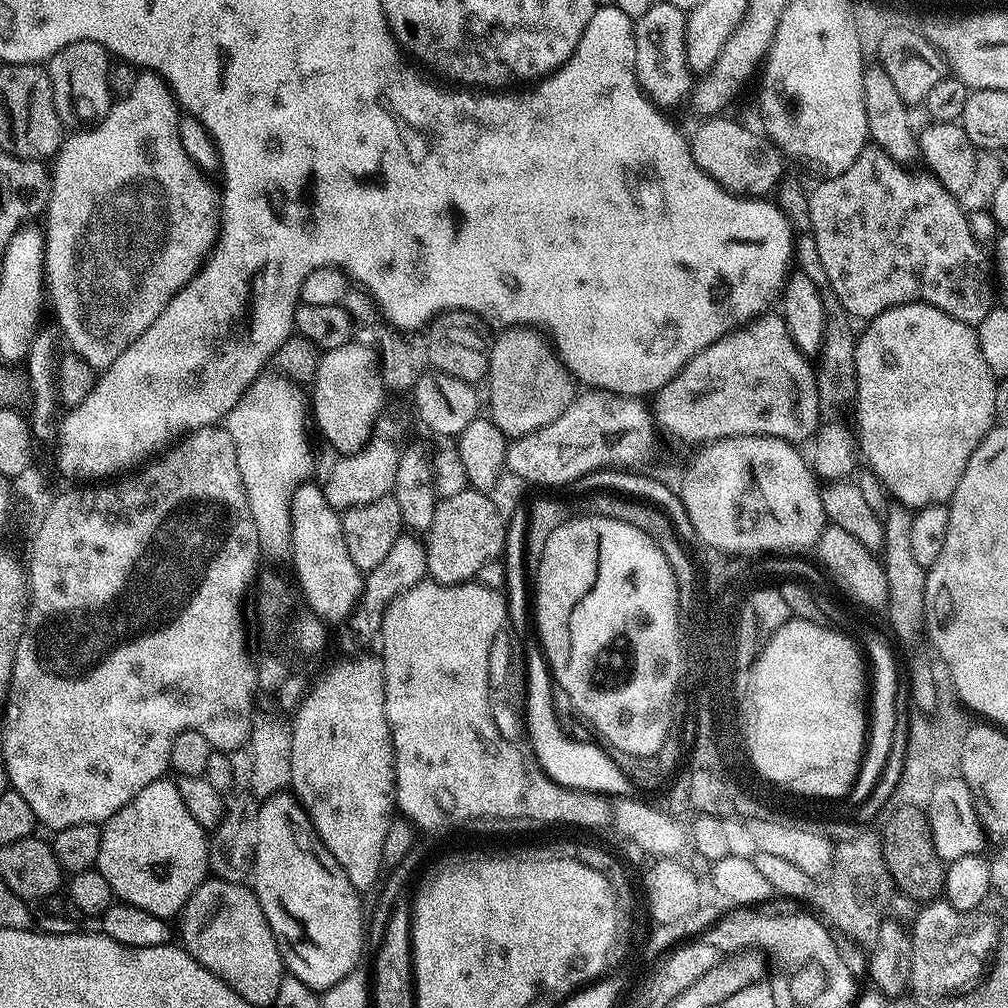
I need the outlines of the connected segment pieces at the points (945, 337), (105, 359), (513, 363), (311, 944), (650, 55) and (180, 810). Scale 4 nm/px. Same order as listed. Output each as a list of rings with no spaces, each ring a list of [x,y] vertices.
[[[899,304],[882,314],[873,316],[867,321],[868,328],[859,333],[856,341],[856,377],[858,378],[858,390],[854,401],[854,413],[856,412],[856,428],[858,433],[858,448],[866,459],[867,467],[871,468],[874,474],[884,484],[889,497],[895,503],[903,504],[911,510],[919,510],[931,504],[947,505],[951,500],[954,490],[958,490],[958,482],[962,482],[962,470],[970,462],[970,454],[978,450],[978,442],[986,438],[986,434],[997,423],[996,414],[996,393],[998,391],[998,380],[987,365],[980,349],[977,329],[966,322],[958,322],[958,318],[950,318],[942,310],[938,310],[929,304]]]
[[[147,70],[141,71],[137,75],[136,81],[134,82],[134,90],[130,90],[130,94],[119,97],[113,103],[112,107],[108,109],[106,118],[102,118],[98,124],[92,125],[90,128],[83,130],[73,131],[71,134],[65,135],[63,137],[60,151],[56,153],[54,157],[54,163],[51,165],[52,173],[52,200],[48,204],[48,210],[46,213],[46,221],[48,220],[48,228],[43,229],[44,233],[44,279],[46,281],[46,290],[50,295],[50,306],[56,310],[56,316],[60,322],[59,331],[62,333],[64,331],[64,336],[68,339],[68,344],[75,355],[81,356],[82,359],[88,363],[91,368],[97,370],[103,370],[109,368],[113,362],[116,361],[118,356],[122,354],[124,350],[129,348],[129,346],[134,343],[134,341],[139,338],[140,335],[146,330],[146,326],[150,326],[150,322],[154,322],[154,318],[158,318],[158,314],[162,314],[162,310],[166,310],[166,306],[170,302],[170,298],[174,298],[178,294],[178,290],[182,290],[189,284],[192,279],[196,276],[196,273],[200,271],[201,266],[203,266],[204,261],[208,259],[209,252],[216,244],[216,237],[220,230],[220,213],[218,211],[218,192],[212,189],[212,184],[209,177],[203,170],[198,167],[194,162],[190,162],[190,154],[186,154],[186,150],[182,150],[182,142],[178,142],[178,122],[182,115],[181,109],[176,103],[176,96],[172,93],[172,89],[169,88],[168,83],[162,79],[162,77],[157,74],[157,72],[149,72]]]
[[[531,327],[507,328],[498,332],[491,341],[490,366],[486,377],[488,396],[486,392],[486,408],[489,419],[495,422],[509,439],[516,439],[532,433],[534,430],[545,428],[565,413],[576,397],[576,382],[568,369],[559,360],[552,346],[546,343],[545,337]]]
[[[277,794],[261,803],[258,810],[258,844],[250,884],[262,906],[262,914],[266,914],[266,922],[270,922],[285,969],[306,982],[306,986],[327,990],[361,963],[360,955],[366,952],[366,908],[360,905],[361,893],[357,892],[350,878],[346,878],[334,854],[326,850],[295,795]]]
[[[657,2],[646,14],[634,20],[636,30],[636,77],[641,88],[657,105],[676,104],[687,97],[694,87],[694,73],[686,62],[685,9],[671,2]]]
[[[161,778],[138,790],[138,794],[134,794],[134,798],[126,802],[122,810],[104,821],[100,833],[102,850],[98,850],[96,869],[102,878],[106,878],[106,882],[110,882],[113,897],[125,904],[138,906],[141,910],[150,910],[150,914],[172,918],[183,912],[185,902],[209,875],[209,833],[198,822],[194,822],[194,814],[186,810],[186,802],[182,802],[182,794],[178,794],[175,779]]]

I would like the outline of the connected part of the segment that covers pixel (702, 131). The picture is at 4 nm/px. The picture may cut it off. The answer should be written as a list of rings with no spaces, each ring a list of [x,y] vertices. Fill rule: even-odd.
[[[724,118],[701,119],[696,133],[691,133],[690,143],[694,160],[729,192],[735,192],[738,196],[767,197],[768,191],[772,187],[773,191],[785,179],[784,153],[777,144],[768,139],[767,135],[759,131],[751,132],[732,120],[720,119]]]

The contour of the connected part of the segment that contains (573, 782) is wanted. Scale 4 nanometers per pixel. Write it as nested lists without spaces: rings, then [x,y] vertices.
[[[539,647],[527,649],[527,705],[526,736],[530,741],[540,768],[551,780],[564,788],[582,789],[586,792],[599,792],[602,795],[628,796],[632,791],[632,783],[622,774],[622,770],[614,765],[597,743],[579,740],[566,736],[560,728],[560,722],[554,708],[554,678],[548,667],[547,657]]]

